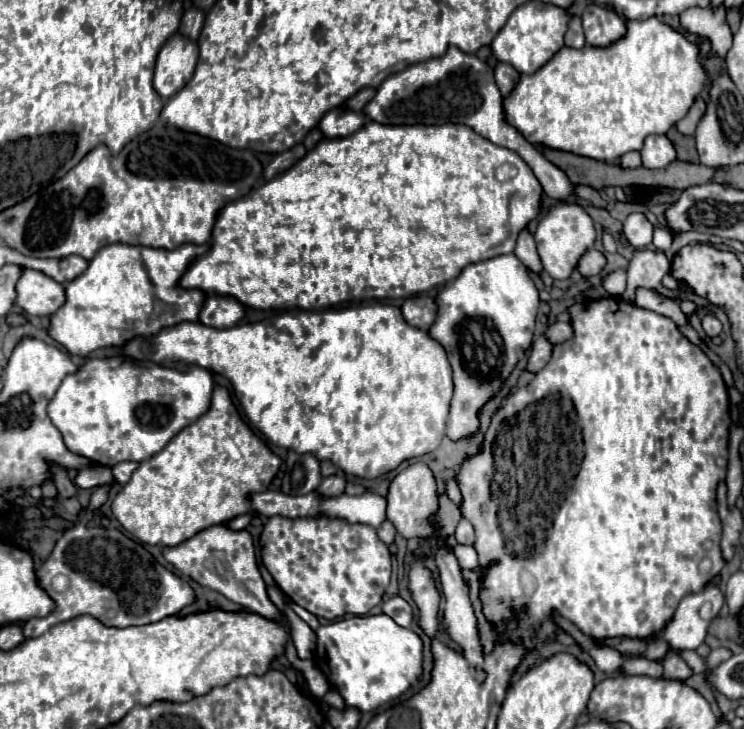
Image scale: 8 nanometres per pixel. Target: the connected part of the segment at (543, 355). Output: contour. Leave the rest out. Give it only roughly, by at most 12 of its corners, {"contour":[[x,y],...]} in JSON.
{"contour":[[547,337],[533,341],[527,369],[537,373],[551,359]]}

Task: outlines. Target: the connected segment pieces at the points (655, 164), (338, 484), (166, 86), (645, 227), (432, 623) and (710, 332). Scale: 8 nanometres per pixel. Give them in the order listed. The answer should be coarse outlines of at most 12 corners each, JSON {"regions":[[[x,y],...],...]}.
{"regions":[[[649,135],[641,149],[643,165],[659,169],[675,161],[665,135]],[[325,477],[317,489],[323,497],[337,497],[345,491],[345,479]],[[175,33],[157,55],[153,89],[173,97],[193,77],[197,43]],[[643,213],[625,219],[623,233],[633,247],[647,247],[653,225]],[[419,563],[409,571],[409,589],[419,625],[433,637],[439,625],[439,591]],[[705,315],[701,325],[705,335],[717,337],[721,323],[715,315]]]}

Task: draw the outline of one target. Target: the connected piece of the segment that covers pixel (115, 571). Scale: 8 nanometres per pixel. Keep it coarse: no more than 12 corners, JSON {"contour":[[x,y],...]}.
{"contour":[[67,529],[37,577],[57,607],[79,615],[155,623],[195,599],[117,529]]}

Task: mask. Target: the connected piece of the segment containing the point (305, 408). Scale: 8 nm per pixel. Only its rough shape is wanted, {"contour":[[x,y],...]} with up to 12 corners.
{"contour":[[395,305],[177,323],[271,443],[375,479],[439,447],[445,349]]}

